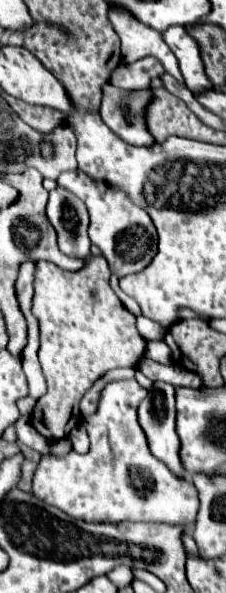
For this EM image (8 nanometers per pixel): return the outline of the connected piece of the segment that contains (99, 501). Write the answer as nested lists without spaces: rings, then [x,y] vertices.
[[[136,379],[108,383],[94,415],[86,417],[90,451],[64,457],[42,457],[34,473],[32,493],[48,505],[82,521],[150,521],[192,526],[198,513],[198,495],[192,481],[172,475],[160,459],[152,459],[146,435],[138,423],[138,405],[146,389]]]

